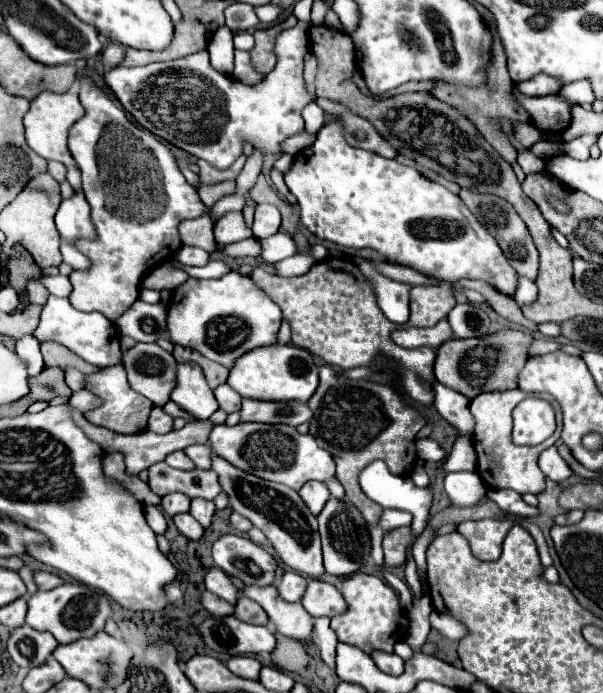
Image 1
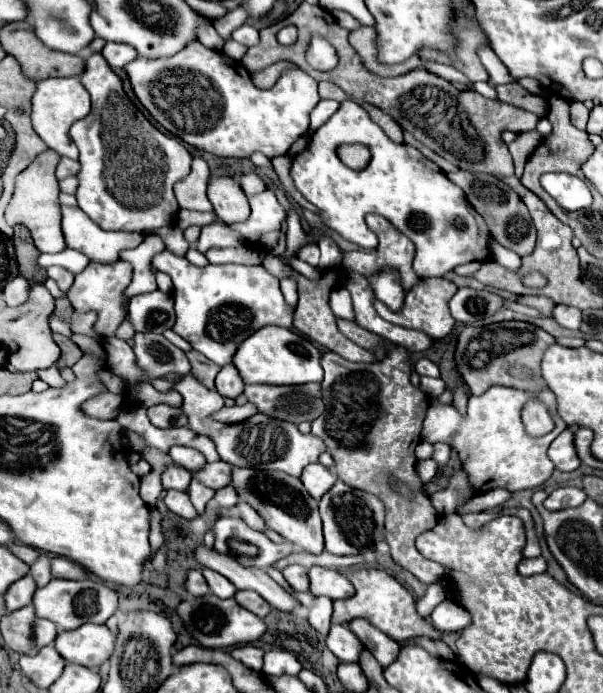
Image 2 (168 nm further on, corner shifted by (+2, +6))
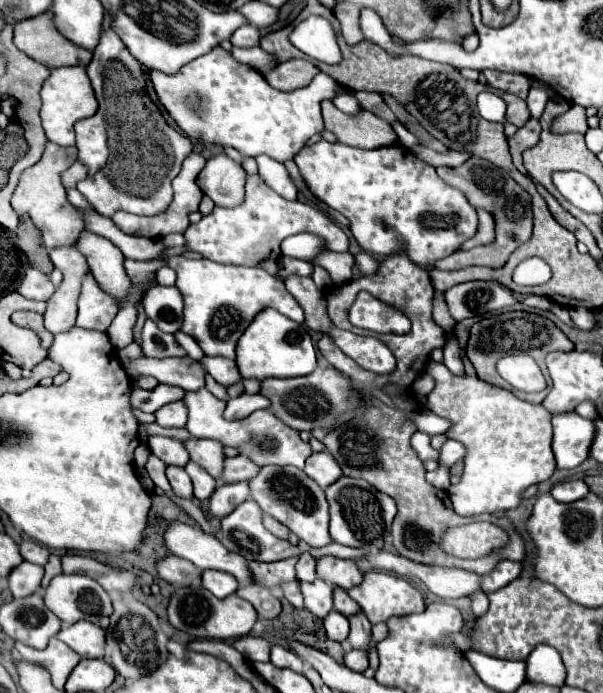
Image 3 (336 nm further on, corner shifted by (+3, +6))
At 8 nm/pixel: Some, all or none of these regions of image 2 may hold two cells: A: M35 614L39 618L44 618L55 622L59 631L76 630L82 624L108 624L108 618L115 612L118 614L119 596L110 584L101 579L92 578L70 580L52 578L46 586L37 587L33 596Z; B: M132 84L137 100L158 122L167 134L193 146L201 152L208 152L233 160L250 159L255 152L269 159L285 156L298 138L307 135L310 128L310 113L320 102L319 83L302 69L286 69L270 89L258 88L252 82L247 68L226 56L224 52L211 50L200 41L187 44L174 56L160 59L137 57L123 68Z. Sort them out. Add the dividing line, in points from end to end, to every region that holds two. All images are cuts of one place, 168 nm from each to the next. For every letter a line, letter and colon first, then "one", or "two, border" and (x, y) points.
A: one
B: one

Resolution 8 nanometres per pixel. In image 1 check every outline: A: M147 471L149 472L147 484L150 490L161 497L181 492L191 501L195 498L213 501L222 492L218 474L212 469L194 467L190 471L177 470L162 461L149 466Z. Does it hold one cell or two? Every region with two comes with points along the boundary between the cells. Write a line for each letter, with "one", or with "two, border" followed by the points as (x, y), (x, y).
A: one

